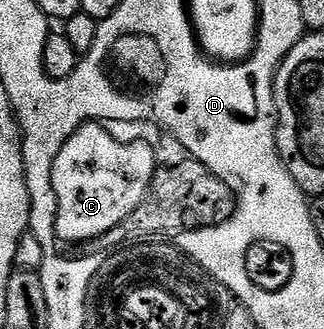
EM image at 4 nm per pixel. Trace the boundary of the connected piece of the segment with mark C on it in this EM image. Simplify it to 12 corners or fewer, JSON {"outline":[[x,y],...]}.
{"outline":[[98,122],[52,166],[59,241],[98,240],[144,202],[160,161]]}

